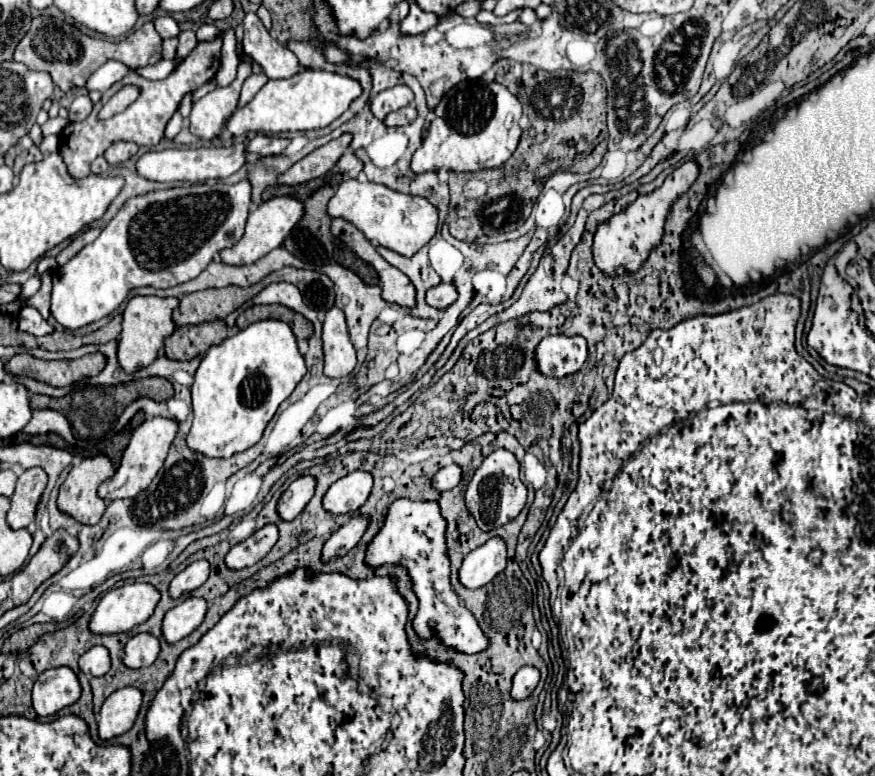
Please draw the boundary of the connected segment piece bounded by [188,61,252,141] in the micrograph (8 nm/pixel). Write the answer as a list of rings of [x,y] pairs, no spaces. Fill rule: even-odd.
[[[248,61],[240,63],[238,77],[228,87],[218,87],[194,103],[192,113],[188,117],[188,125],[196,137],[208,141],[220,133],[222,125],[236,109],[240,87],[250,73],[252,73],[250,63]]]

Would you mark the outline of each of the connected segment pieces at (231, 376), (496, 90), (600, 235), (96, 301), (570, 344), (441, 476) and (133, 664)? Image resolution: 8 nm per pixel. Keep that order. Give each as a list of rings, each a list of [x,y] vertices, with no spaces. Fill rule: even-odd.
[[[264,319],[248,325],[206,351],[192,385],[194,421],[186,437],[192,451],[206,457],[232,457],[256,445],[284,399],[306,375],[304,357],[288,323]]]
[[[500,83],[454,87],[434,109],[436,119],[428,127],[428,135],[412,157],[414,173],[428,173],[438,169],[448,171],[476,171],[502,167],[516,151],[522,129],[518,119],[522,115],[520,101]],[[474,87],[474,89],[468,89]]]
[[[686,161],[682,167],[674,169],[666,177],[660,189],[656,189],[650,195],[640,195],[626,211],[614,215],[608,223],[602,223],[594,235],[596,265],[608,275],[636,271],[640,263],[644,263],[644,259],[648,257],[648,251],[656,247],[656,243],[660,243],[664,231],[664,219],[668,215],[668,207],[672,205],[672,199],[688,191],[688,187],[696,181],[696,175],[698,175],[698,165],[694,161]]]
[[[244,179],[236,185],[226,185],[226,183],[184,185],[166,191],[150,191],[128,199],[124,207],[116,213],[116,217],[102,229],[96,241],[88,243],[76,257],[72,257],[66,265],[58,267],[52,273],[54,281],[52,309],[50,309],[52,315],[60,325],[68,329],[80,329],[116,311],[130,293],[130,289],[146,285],[156,289],[168,289],[198,277],[210,265],[210,261],[218,251],[234,247],[242,239],[252,203],[250,195],[252,195],[252,185],[250,181]]]
[[[548,335],[538,343],[534,357],[542,375],[562,379],[576,373],[586,361],[586,339],[580,335]]]
[[[450,465],[450,467],[444,467],[444,469],[440,469],[434,477],[432,477],[432,487],[436,489],[436,491],[450,491],[450,489],[454,489],[458,483],[460,483],[460,479],[462,479],[462,471],[460,471],[460,467],[458,465]]]
[[[140,633],[140,635],[134,635],[126,643],[126,647],[122,651],[122,663],[128,669],[150,667],[156,661],[158,653],[160,653],[160,641],[158,641],[158,637],[148,635],[148,633]]]

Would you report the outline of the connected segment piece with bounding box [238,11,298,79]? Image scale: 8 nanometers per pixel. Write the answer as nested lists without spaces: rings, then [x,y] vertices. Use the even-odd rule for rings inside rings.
[[[246,13],[242,25],[244,37],[242,51],[238,53],[242,59],[256,61],[270,79],[292,77],[294,73],[298,73],[296,55],[286,45],[270,37],[270,33],[266,31],[256,13]]]

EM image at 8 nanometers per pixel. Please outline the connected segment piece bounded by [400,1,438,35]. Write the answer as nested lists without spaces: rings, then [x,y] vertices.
[[[414,1],[410,3],[410,13],[406,15],[406,19],[402,19],[402,25],[400,25],[400,31],[402,33],[412,33],[412,35],[418,35],[418,33],[426,33],[430,27],[434,27],[438,23],[438,17],[432,15],[432,13],[424,13]]]

